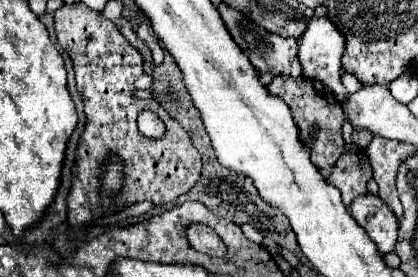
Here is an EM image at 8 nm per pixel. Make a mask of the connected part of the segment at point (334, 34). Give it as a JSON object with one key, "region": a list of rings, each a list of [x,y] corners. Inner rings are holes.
{"region":[[[313,18],[299,40],[299,62],[303,76],[323,82],[337,98],[347,96],[341,84],[341,56],[345,52],[345,38],[331,24],[329,18]]]}

